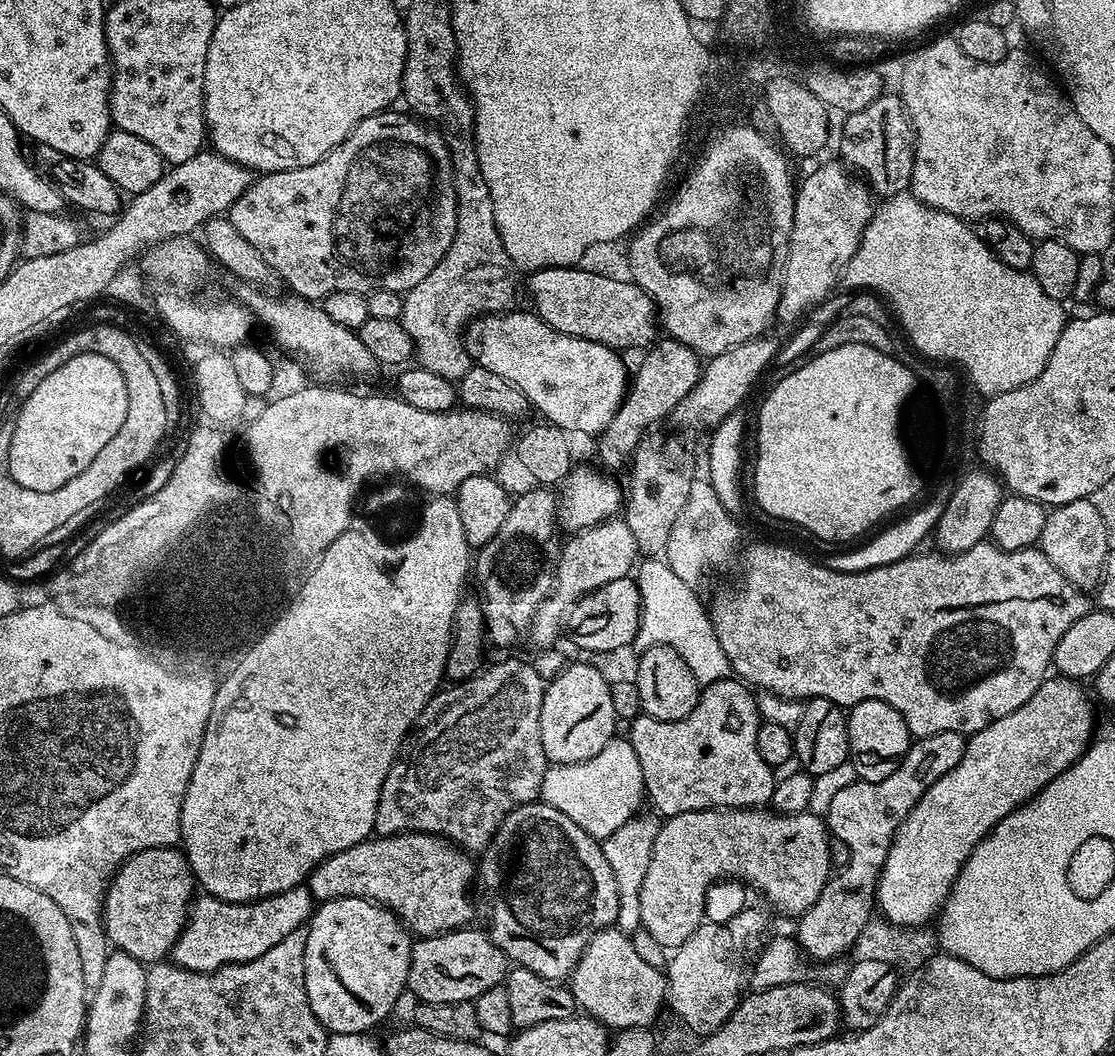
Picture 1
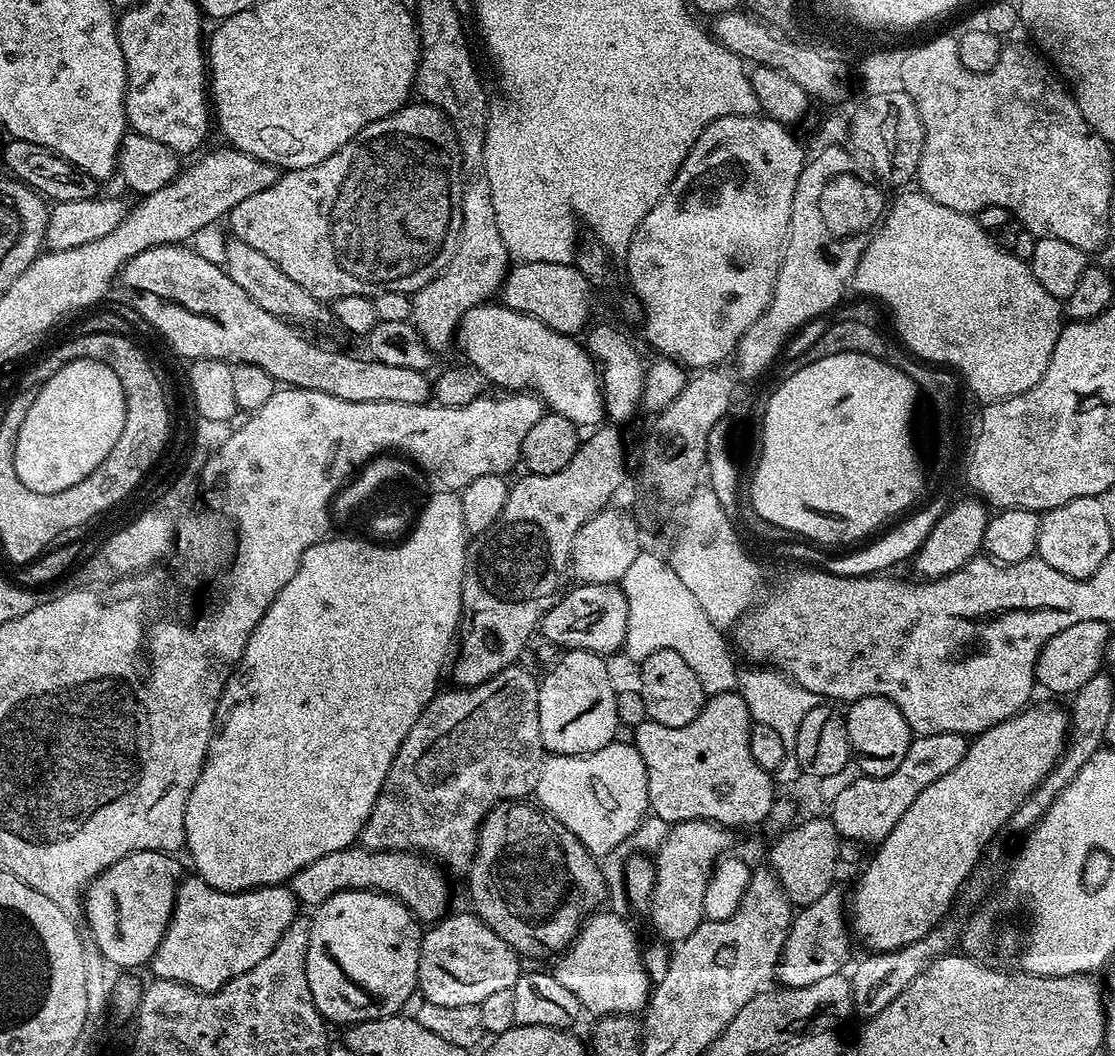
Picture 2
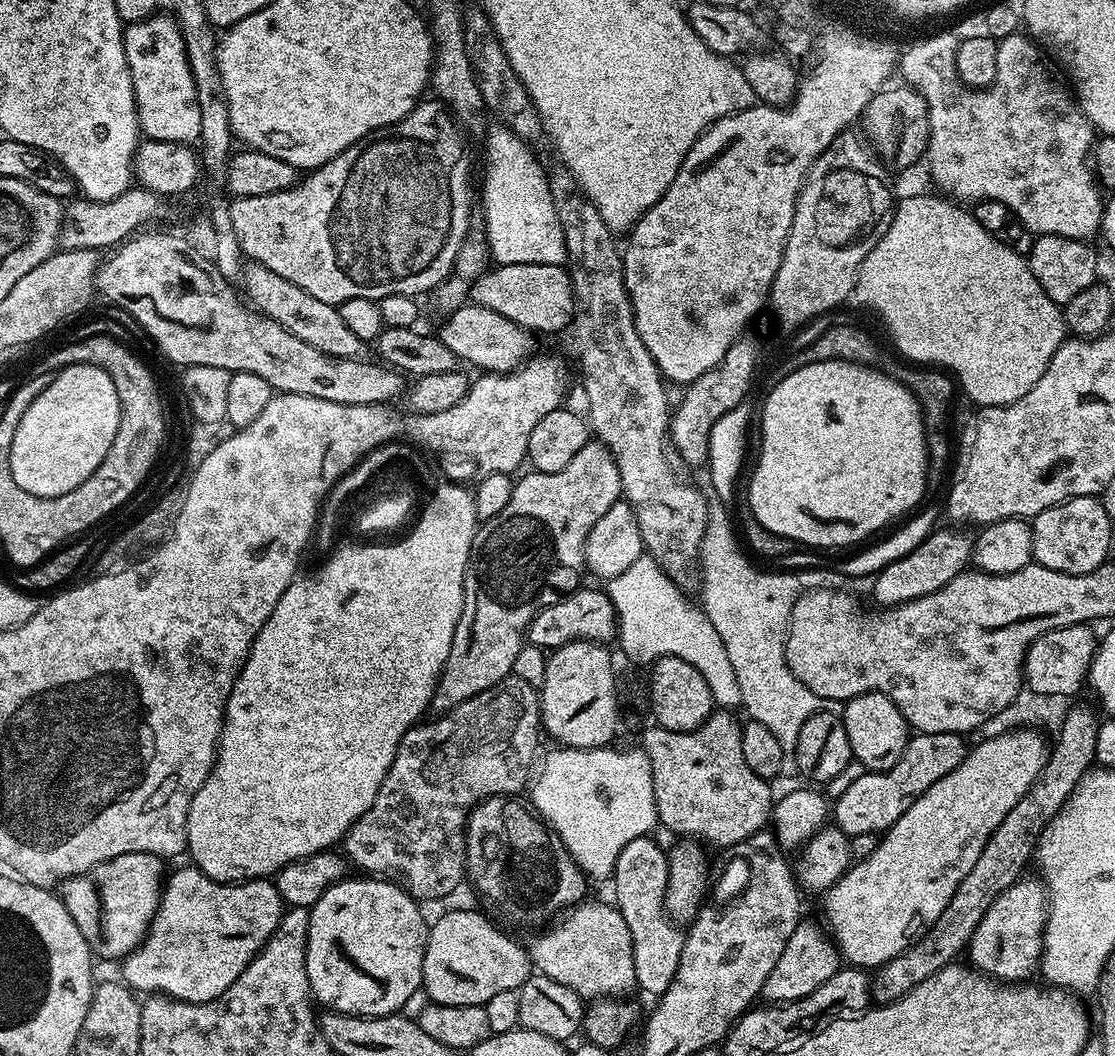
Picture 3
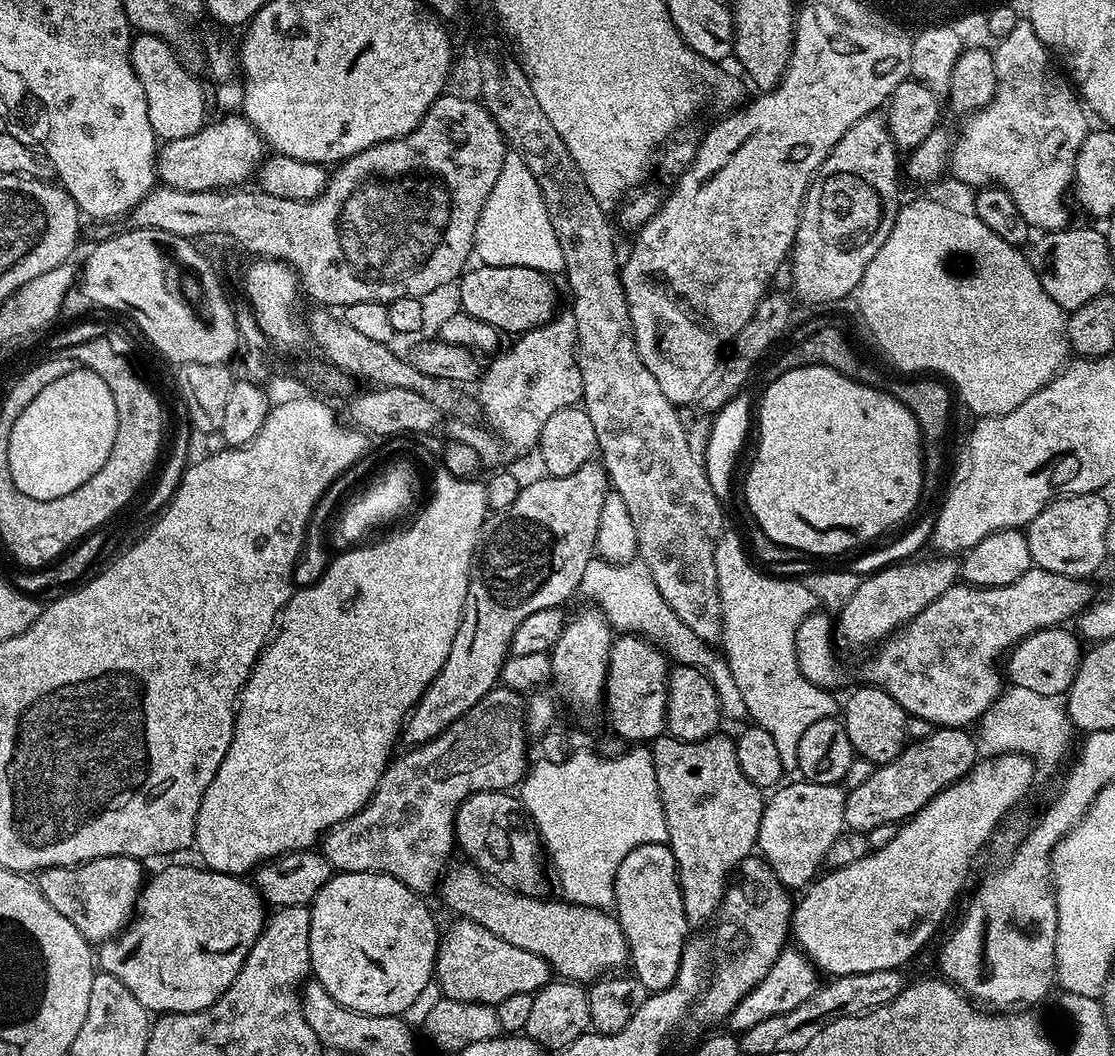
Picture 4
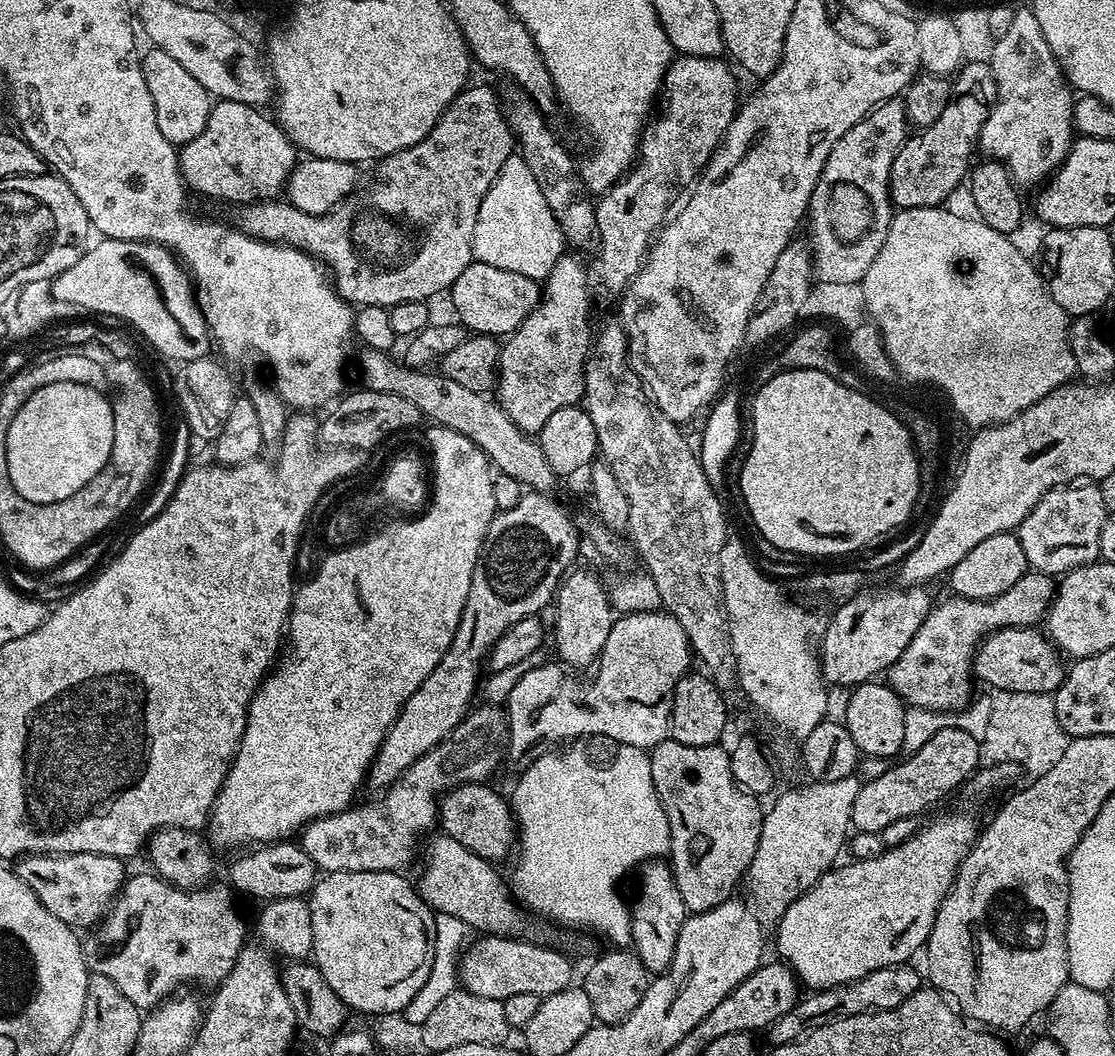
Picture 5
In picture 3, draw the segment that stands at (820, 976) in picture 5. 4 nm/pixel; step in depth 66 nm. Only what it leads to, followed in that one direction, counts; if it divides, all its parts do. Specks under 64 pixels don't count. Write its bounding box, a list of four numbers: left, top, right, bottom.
[823,728,1050,970]

